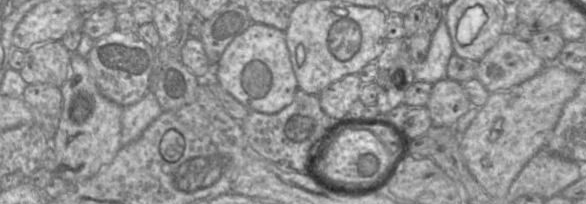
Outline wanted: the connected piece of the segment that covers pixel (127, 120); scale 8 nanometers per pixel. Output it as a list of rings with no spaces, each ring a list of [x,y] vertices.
[[[148,91],[140,101],[123,107],[121,115],[122,146],[138,139],[163,112],[153,91]]]

